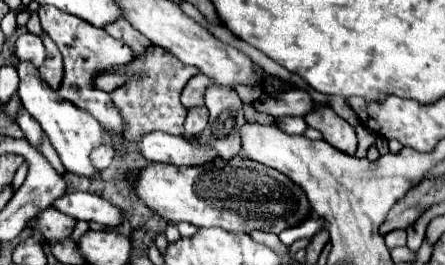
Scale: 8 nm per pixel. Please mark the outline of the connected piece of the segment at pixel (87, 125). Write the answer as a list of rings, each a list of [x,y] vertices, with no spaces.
[[[18,61],[16,71],[18,71],[18,77],[20,77],[18,95],[20,95],[22,105],[42,125],[42,129],[48,135],[52,147],[58,151],[66,171],[70,171],[74,175],[80,175],[80,177],[94,177],[98,171],[90,163],[90,153],[92,153],[92,149],[102,145],[102,135],[104,135],[102,125],[88,111],[82,111],[68,101],[62,101],[56,95],[56,91],[50,89],[48,83],[40,77],[38,67],[32,65],[30,61]]]

